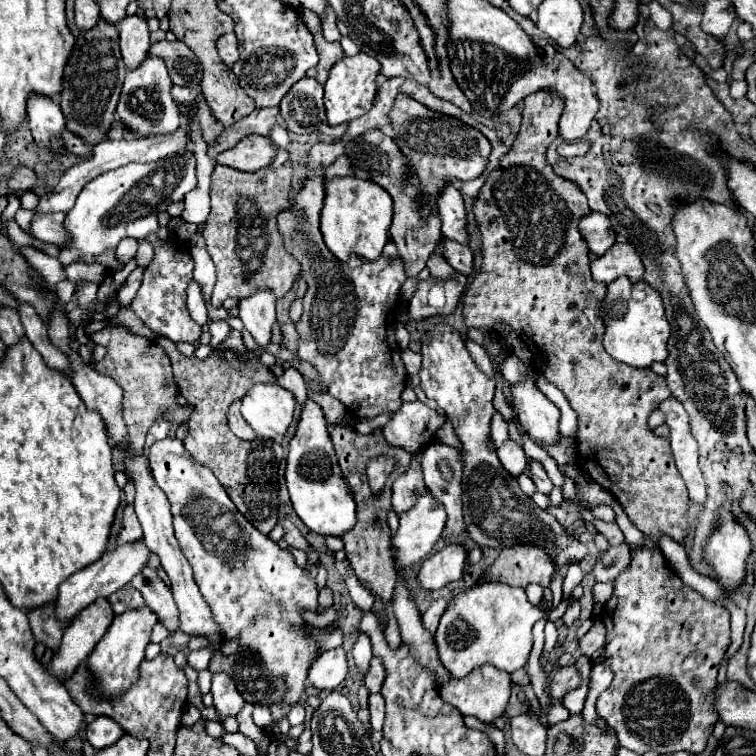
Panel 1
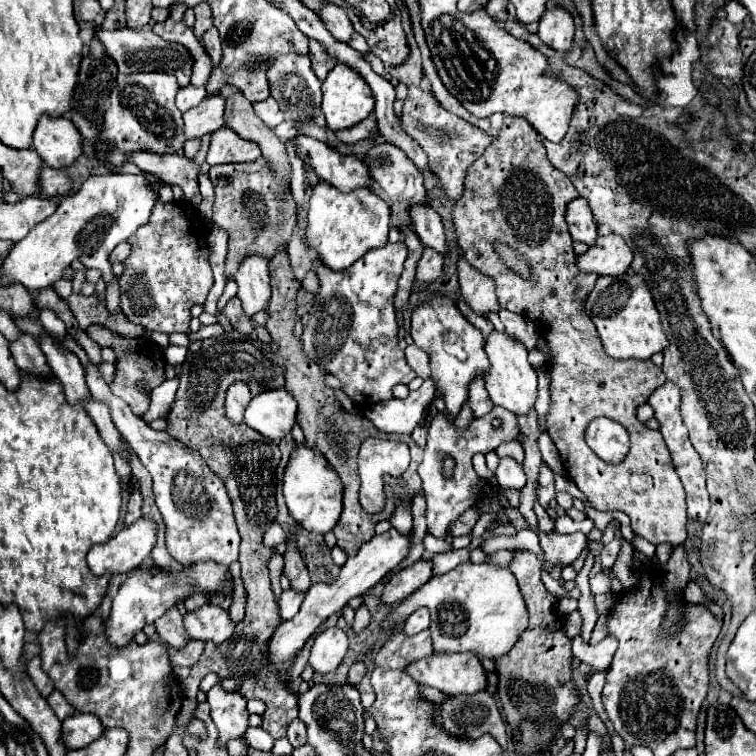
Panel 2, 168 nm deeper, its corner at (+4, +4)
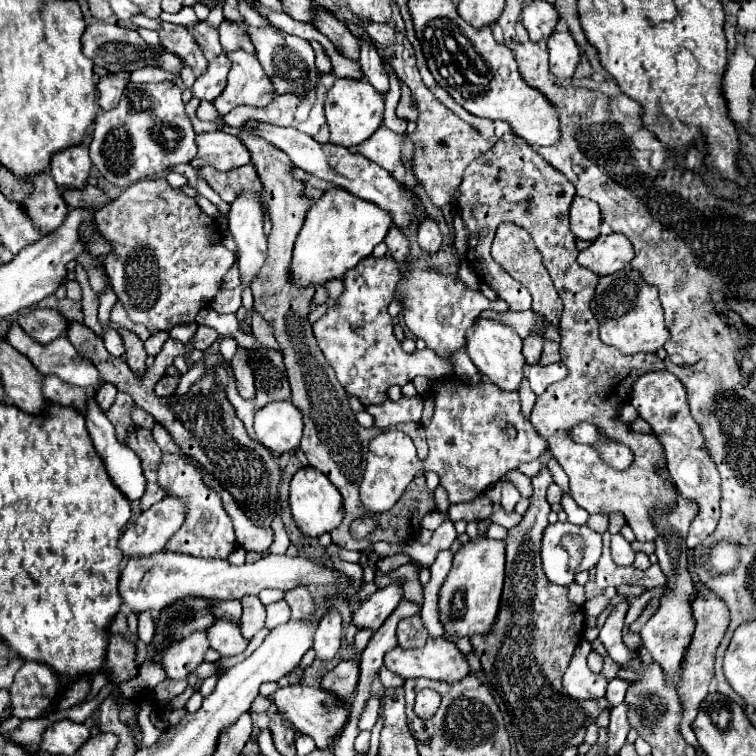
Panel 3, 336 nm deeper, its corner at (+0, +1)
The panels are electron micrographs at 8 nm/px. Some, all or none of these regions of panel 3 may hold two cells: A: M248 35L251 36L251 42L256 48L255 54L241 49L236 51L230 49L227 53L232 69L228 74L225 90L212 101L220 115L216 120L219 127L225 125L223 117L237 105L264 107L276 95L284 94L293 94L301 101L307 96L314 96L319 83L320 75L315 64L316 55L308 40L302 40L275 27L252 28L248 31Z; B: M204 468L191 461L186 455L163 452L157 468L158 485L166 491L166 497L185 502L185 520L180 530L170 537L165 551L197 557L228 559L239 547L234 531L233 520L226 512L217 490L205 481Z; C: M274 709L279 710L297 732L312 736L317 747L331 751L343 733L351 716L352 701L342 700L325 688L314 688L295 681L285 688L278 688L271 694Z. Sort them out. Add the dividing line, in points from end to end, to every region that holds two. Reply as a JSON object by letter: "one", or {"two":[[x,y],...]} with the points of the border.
{"A":{"two":[[255,54],[264,74],[271,83],[272,90],[277,94]]},"B":"one","C":"one"}

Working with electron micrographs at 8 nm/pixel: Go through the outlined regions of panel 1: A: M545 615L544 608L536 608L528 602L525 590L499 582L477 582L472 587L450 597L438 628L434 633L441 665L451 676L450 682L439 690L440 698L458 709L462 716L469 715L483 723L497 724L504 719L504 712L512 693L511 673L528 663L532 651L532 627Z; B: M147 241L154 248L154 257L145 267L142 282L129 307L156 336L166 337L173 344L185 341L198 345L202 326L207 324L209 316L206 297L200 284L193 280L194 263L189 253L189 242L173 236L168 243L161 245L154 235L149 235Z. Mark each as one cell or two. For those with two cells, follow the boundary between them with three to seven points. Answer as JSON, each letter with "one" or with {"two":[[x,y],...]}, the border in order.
{"A":{"two":[[509,674],[491,664],[483,664],[461,678],[451,678]]},"B":{"two":[[192,280],[187,283],[185,288],[185,304],[188,313],[201,326]]}}

